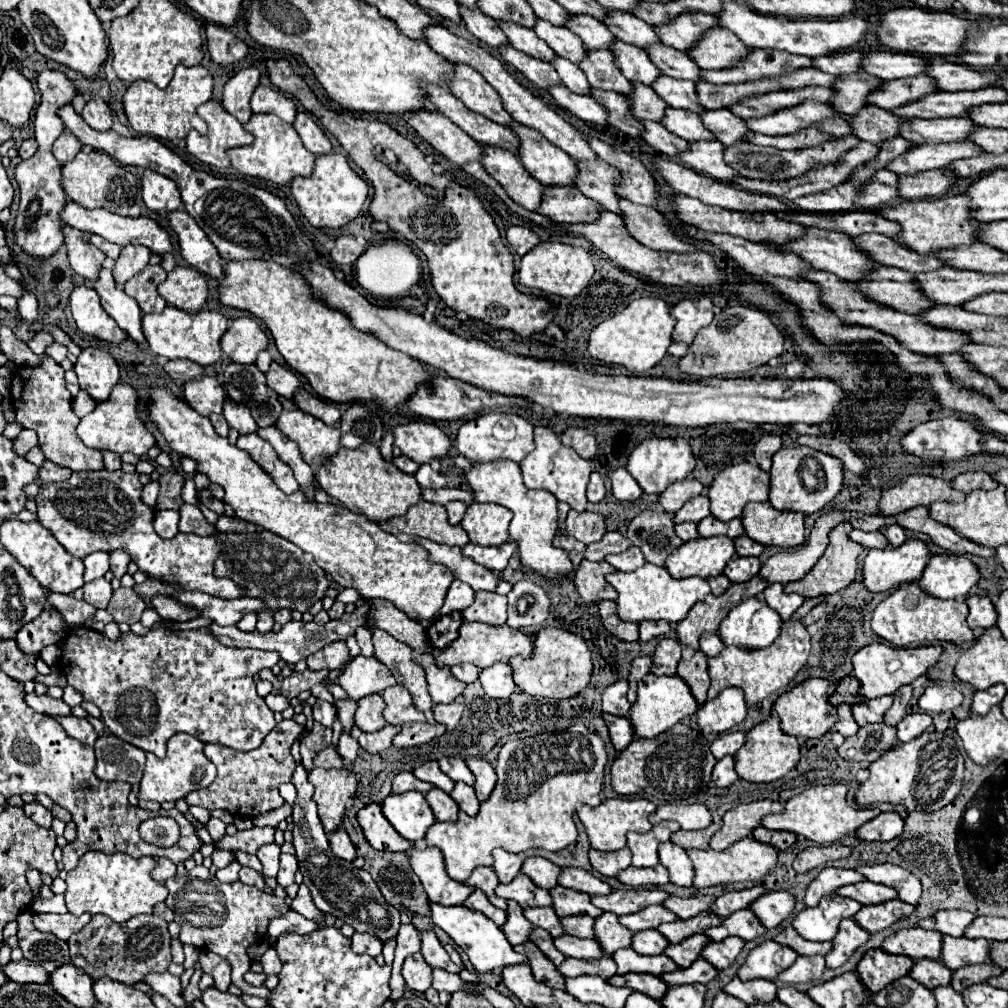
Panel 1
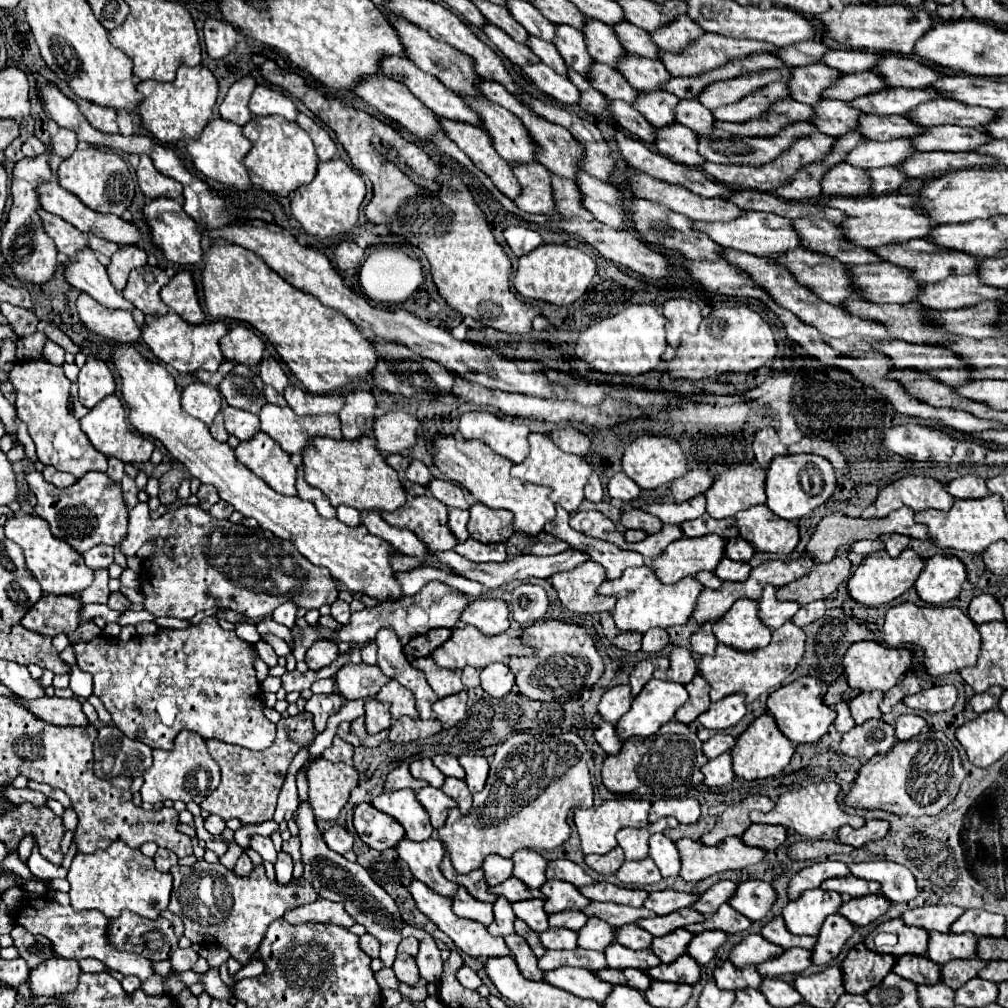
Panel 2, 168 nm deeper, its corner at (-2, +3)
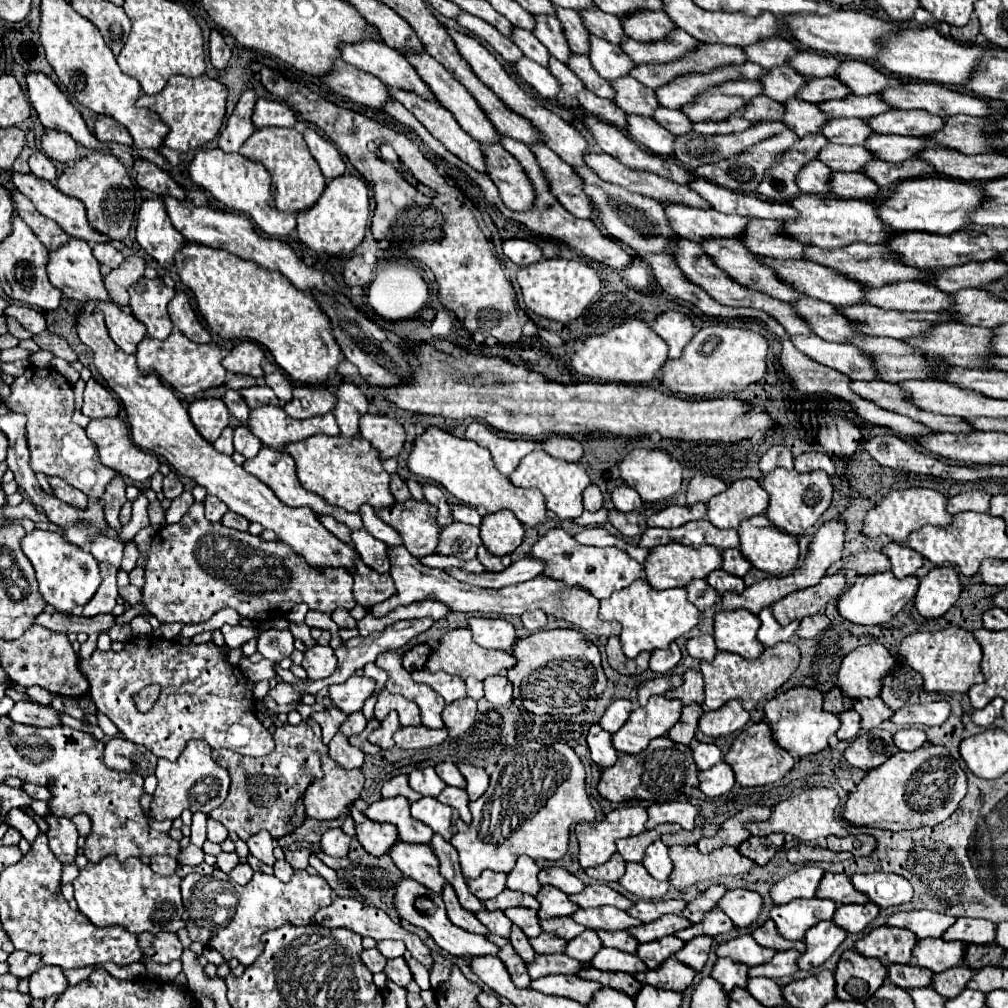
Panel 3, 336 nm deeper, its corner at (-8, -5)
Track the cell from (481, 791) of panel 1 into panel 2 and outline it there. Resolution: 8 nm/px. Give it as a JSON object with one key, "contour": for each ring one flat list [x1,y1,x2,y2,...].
{"contour":[[462,755,462,757,458,757,458,761,460,761,460,765,466,771,468,789,472,793,478,793,486,785,486,779,488,779,490,765,488,765,486,757,480,757,480,755]]}

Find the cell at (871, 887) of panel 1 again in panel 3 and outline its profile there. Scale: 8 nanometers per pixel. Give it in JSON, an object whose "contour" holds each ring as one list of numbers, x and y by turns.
{"contour":[[824,873,824,879,818,885,816,897,820,899,832,899,836,903,866,903,868,897,860,895,854,885,850,883,850,877,844,873]]}

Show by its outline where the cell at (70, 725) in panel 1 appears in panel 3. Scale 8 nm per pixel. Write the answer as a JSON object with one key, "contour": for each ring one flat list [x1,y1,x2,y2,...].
{"contour":[[30,701,14,703,14,707,8,711,8,717,12,721,16,721,16,723,36,725,36,727,56,727,56,725,62,725,56,709,44,707,44,705,38,705,38,703,30,703]]}

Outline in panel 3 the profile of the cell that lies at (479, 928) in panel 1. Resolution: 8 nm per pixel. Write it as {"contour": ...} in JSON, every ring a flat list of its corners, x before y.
{"contour":[[402,877,396,885,396,893,394,893,394,909,398,913,400,919,406,919,410,925,422,927,432,939,434,943,448,951,450,955,456,957,476,957,476,955,494,955,496,953,496,945,492,945,484,935,476,935,476,933,464,933,464,929,456,929,456,925,452,925,452,921,448,921,446,909,444,909,444,901,440,901,438,893,432,893,430,889,426,889,424,885]]}

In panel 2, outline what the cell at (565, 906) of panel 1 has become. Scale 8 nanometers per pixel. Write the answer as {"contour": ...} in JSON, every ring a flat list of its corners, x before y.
{"contour":[[546,881,540,889,546,897,546,913,560,913,566,909,584,909,590,905,590,899,582,897,578,887,566,881]]}

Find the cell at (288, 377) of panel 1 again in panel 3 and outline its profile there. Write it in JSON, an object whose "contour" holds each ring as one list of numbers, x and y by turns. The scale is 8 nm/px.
{"contour":[[274,369,274,371,266,373,264,375,264,383,276,393,280,403,288,403,292,399,292,387,294,387,294,383,290,381,290,377,284,371]]}

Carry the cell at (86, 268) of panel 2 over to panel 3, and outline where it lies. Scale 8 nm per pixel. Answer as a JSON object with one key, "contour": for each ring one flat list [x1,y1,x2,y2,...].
{"contour":[[70,237,70,241,62,247,58,247,56,251,48,253,48,265,46,265,46,273,48,279,54,287,58,287,68,299,76,299,80,303,84,301,106,301,108,293,104,289,102,283,102,275,98,269,98,261,92,255,90,245,84,239,74,239]]}

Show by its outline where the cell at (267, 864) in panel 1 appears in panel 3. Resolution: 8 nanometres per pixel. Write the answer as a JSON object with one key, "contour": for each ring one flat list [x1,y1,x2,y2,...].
{"contour":[[258,831,258,833,254,833,248,841,246,841,246,845,248,845,248,849,250,849,250,853,254,855,254,857,258,857,262,863,266,863,266,865,274,865,274,855,272,855,272,851,274,851,274,839,272,839,272,835,268,833,268,831]]}

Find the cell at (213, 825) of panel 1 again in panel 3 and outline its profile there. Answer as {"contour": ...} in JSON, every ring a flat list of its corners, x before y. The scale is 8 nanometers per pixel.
{"contour":[[208,817,208,841,222,843,226,837,228,837,228,829,222,823]]}

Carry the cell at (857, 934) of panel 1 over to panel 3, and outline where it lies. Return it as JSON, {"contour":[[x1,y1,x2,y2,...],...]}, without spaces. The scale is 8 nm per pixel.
{"contour":[[820,921,806,931,804,943,806,951,798,959,798,967,802,971,812,971,820,967,824,961,832,957,838,945,846,939,846,931,836,927,832,921]]}

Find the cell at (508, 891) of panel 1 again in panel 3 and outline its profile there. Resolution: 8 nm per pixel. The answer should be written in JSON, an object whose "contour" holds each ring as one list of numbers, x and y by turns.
{"contour":[[506,889,506,891,502,891,498,897,484,901,484,907,486,907,488,911,496,911,496,909,504,911,504,909,508,909,508,907,528,907,528,909,538,911,540,903,538,903,536,897,532,897,532,895,524,895,524,893,516,893,516,891,508,891,508,889]]}

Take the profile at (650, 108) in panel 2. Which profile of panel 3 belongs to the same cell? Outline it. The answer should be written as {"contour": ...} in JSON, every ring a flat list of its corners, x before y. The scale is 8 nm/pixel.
{"contour":[[618,77,614,81,608,81,614,89,614,103,624,113,636,113,644,117,652,117,652,109,656,109,656,97,652,97,652,89,646,85,640,85,632,77]]}

